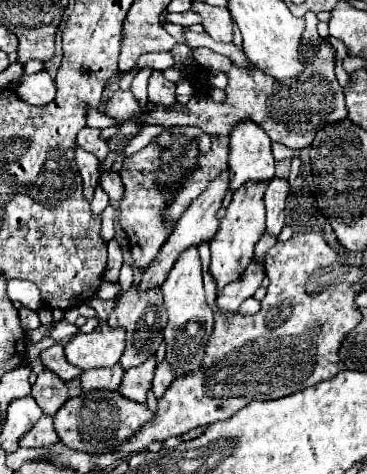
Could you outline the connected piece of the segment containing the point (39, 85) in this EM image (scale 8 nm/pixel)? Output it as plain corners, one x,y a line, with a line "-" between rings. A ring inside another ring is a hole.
47,71
25,75
17,87
17,95
29,105
47,105
55,99
55,79

